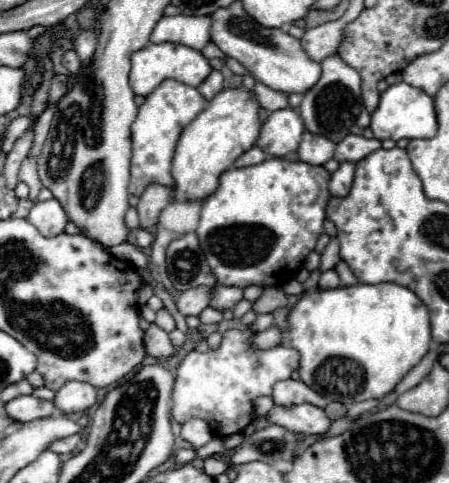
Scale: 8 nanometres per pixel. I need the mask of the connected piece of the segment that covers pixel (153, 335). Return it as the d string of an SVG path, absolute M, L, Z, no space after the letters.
M151 323L151 327L145 331L145 351L155 359L167 359L175 353L175 347L169 339L169 333Z

